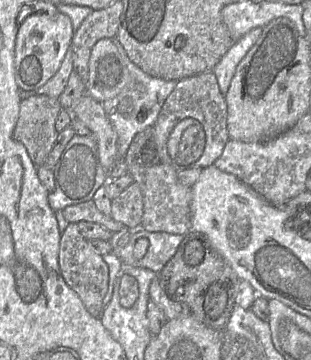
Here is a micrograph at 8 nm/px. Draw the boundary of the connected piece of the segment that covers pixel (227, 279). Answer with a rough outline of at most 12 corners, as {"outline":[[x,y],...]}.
{"outline":[[204,234],[158,273],[169,298],[226,330],[240,279]]}

